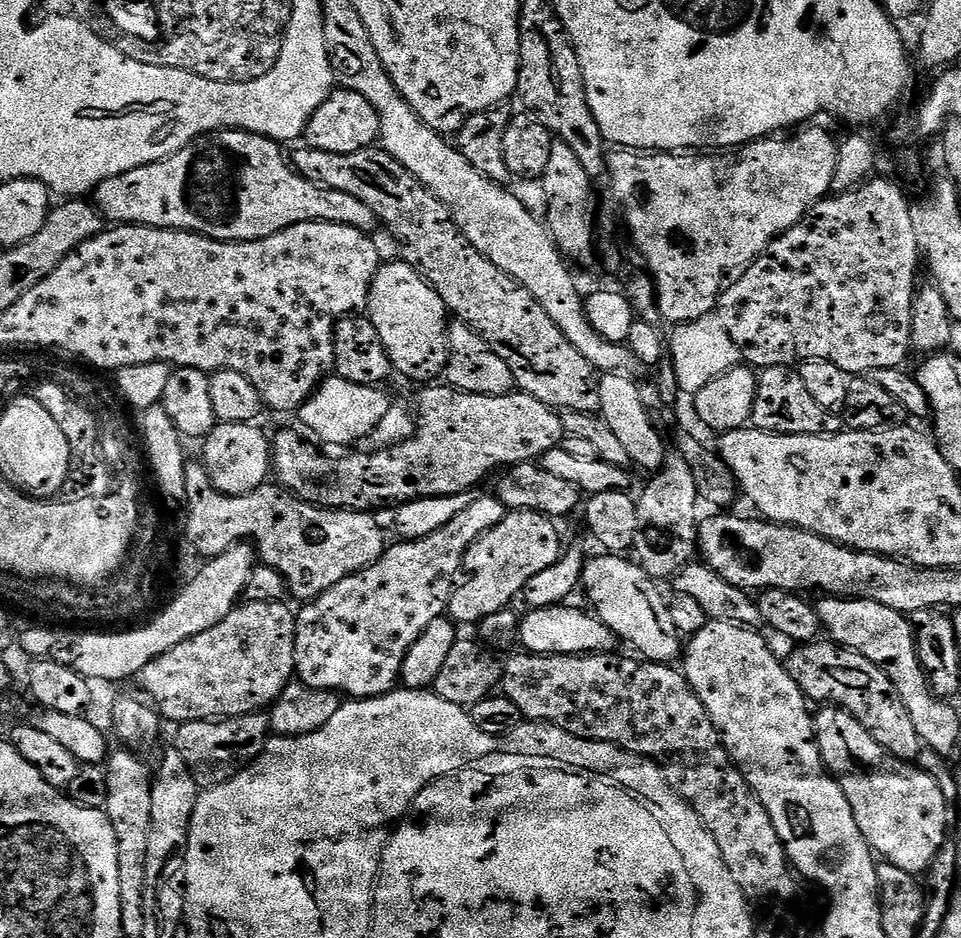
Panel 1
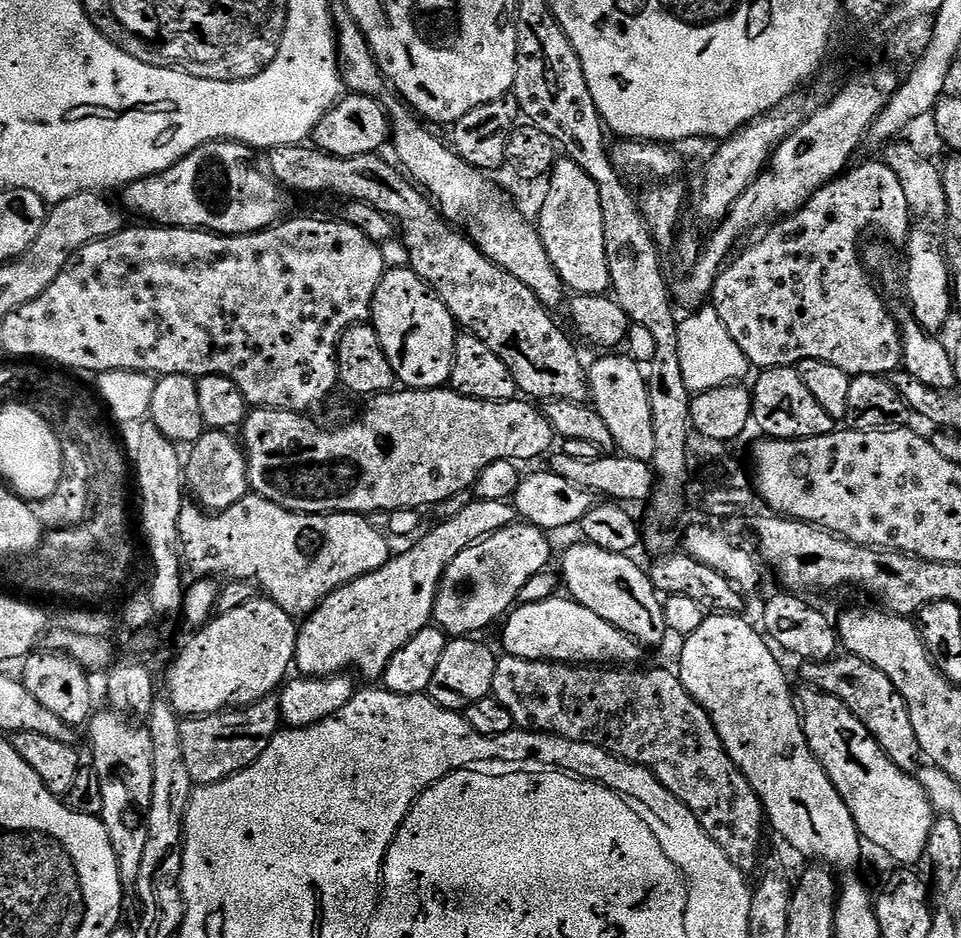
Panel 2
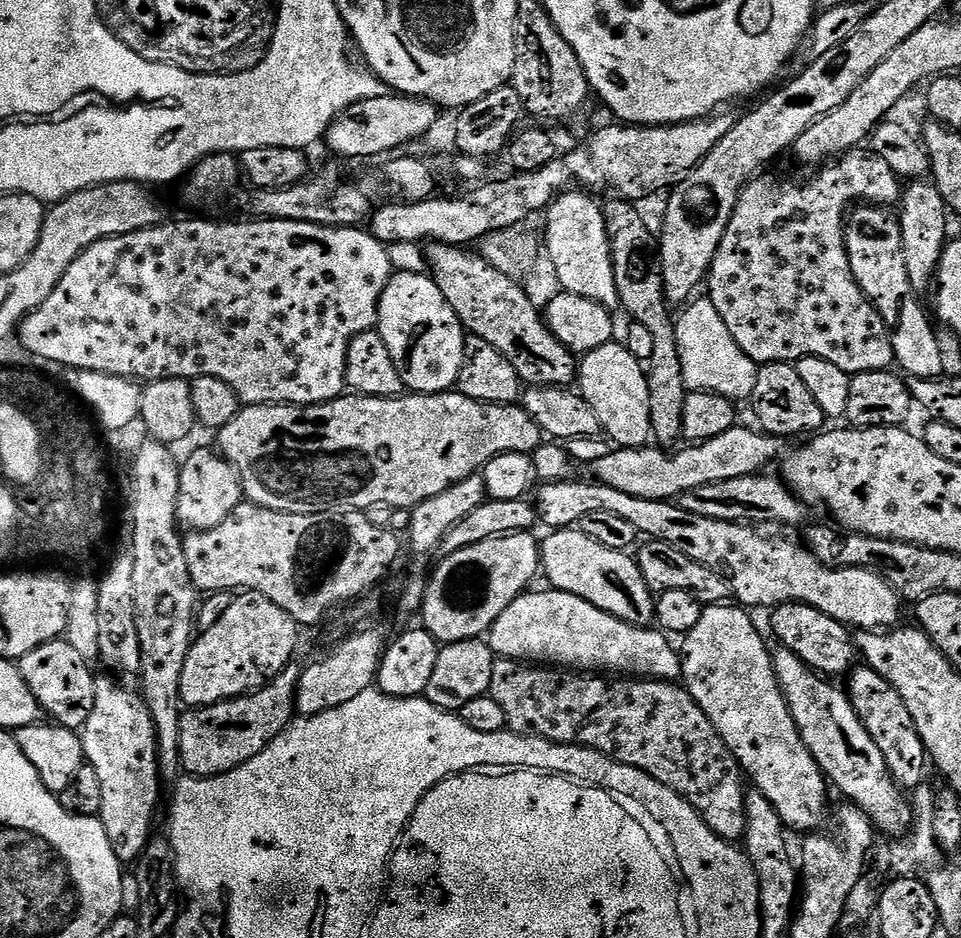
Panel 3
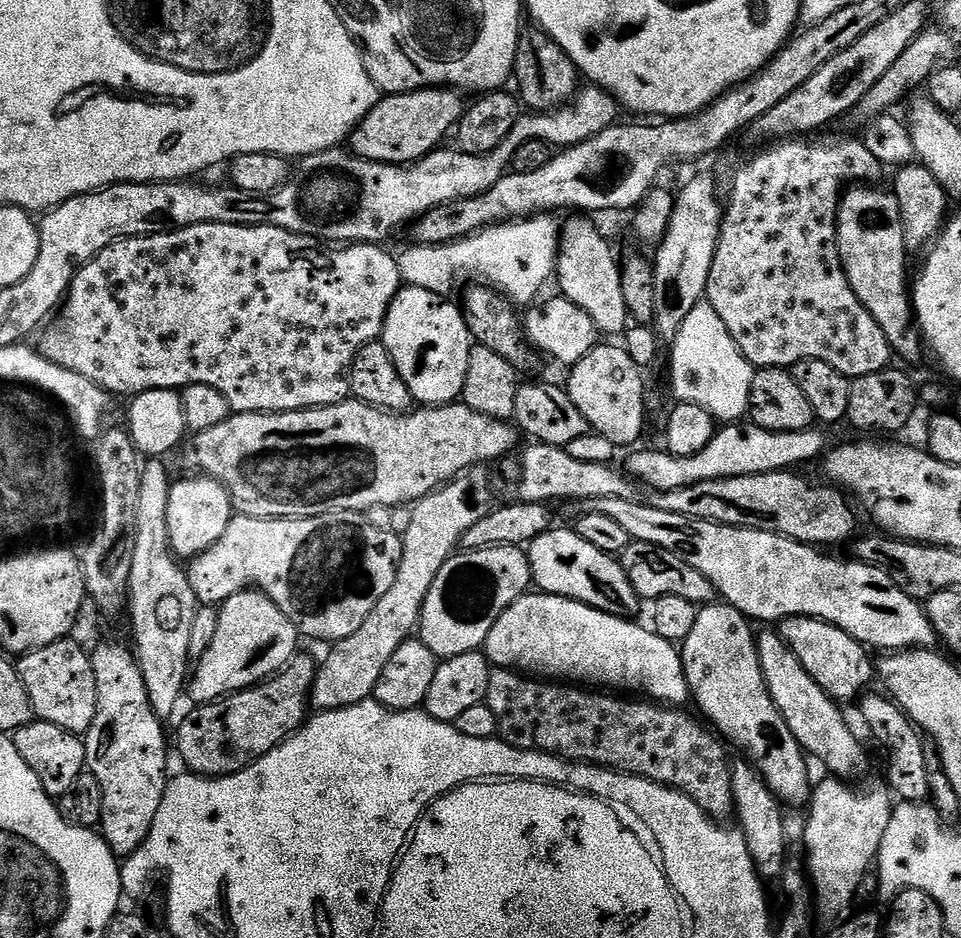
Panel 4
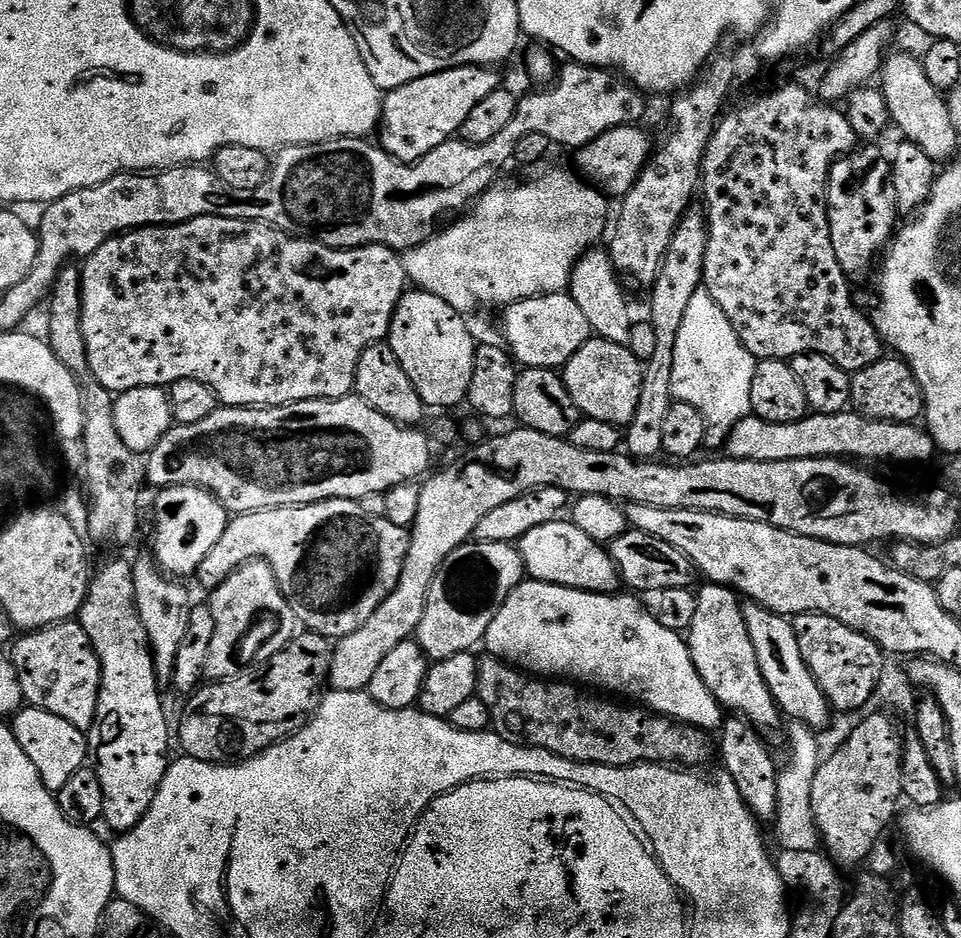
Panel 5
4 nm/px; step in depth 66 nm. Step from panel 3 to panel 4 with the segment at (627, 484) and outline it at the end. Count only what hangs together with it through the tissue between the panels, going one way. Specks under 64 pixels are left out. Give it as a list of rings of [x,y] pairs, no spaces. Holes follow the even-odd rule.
[[[728,422],[698,454],[674,456],[667,450],[661,452],[636,452],[628,460],[628,468],[646,483],[668,490],[682,488],[686,484],[720,480],[726,476],[749,476],[758,472],[777,472],[800,466],[823,453],[824,436],[816,426],[794,429],[793,432],[776,432],[753,422]]]

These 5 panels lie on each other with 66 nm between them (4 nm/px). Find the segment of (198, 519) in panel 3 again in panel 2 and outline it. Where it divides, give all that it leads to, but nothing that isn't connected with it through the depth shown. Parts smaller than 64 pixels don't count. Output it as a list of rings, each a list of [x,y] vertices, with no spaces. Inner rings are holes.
[[[215,430],[205,431],[202,438],[191,445],[189,454],[186,456],[186,484],[197,501],[205,509],[212,512],[221,512],[234,502],[241,500],[243,496],[249,495],[250,485],[248,482],[248,457],[242,447],[241,441],[236,440],[235,435],[228,432],[217,432]]]

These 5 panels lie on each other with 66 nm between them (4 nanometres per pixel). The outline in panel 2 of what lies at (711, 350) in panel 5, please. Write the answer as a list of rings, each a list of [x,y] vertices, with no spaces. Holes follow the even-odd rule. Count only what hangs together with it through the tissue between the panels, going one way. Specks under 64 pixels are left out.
[[[701,306],[695,309],[685,320],[683,317],[679,325],[678,355],[682,357],[682,378],[686,378],[686,386],[693,394],[745,379],[743,376],[750,372],[746,354],[738,350],[738,342],[730,338],[730,330],[726,330],[722,318],[718,318],[712,307]]]

